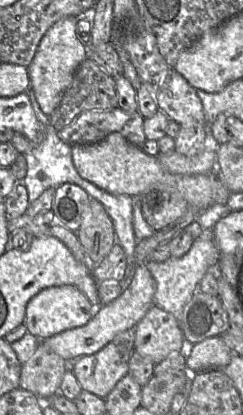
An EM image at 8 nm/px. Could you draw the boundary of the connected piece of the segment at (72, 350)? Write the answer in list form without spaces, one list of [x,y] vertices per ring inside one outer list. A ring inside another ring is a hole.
[[[134,257],[133,279],[131,280],[129,286],[126,289],[123,290],[122,294],[114,302],[112,302],[111,304],[106,305],[106,306],[97,307],[97,309],[95,309],[95,313],[92,316],[92,318],[84,326],[73,328],[73,329],[70,329],[70,330],[66,330],[62,333],[59,333],[57,335],[52,336],[50,338],[41,340],[41,343],[48,346],[50,350],[52,350],[53,352],[58,354],[60,357],[62,357],[65,361],[67,361],[69,363],[73,363],[79,357],[94,354],[94,353],[98,352],[99,350],[101,350],[103,347],[105,347],[108,343],[110,343],[119,334],[123,333],[124,331],[126,331],[128,329],[132,329],[132,328],[136,327],[138,322],[145,316],[145,314],[148,312],[148,310],[154,305],[153,299],[154,299],[155,291],[156,291],[156,281],[153,278],[150,271],[147,269],[146,262],[135,262],[135,257]]]

